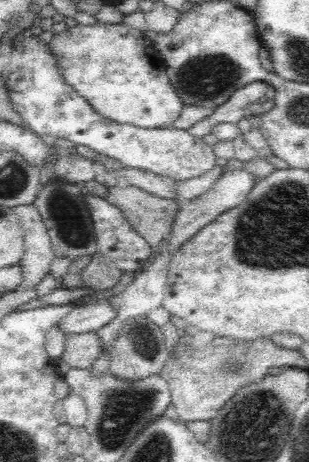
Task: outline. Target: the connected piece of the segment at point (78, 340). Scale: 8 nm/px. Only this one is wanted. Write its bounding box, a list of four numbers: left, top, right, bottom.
[62,332,102,369]

